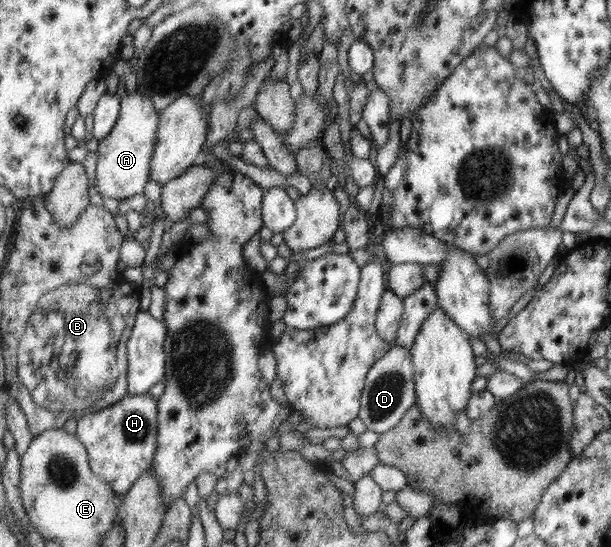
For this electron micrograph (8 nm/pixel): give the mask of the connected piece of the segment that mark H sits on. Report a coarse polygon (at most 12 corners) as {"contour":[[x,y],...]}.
{"contour":[[148,392],[77,418],[91,470],[116,494],[153,464]]}

